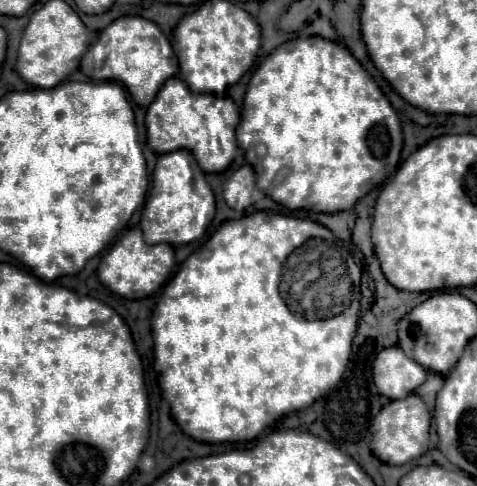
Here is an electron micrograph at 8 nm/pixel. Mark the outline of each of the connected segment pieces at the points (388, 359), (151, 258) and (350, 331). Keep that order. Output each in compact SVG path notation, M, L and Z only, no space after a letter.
M388 347L376 355L372 377L384 397L404 399L426 381L426 369L406 357L400 347Z
M134 227L124 237L120 237L104 255L98 267L98 279L104 287L114 291L116 295L122 295L126 299L144 299L164 285L172 267L174 267L174 247L148 245L142 239L140 227Z
M256 211L238 221L226 221L207 238L196 253L192 253L182 263L178 273L164 287L162 299L158 301L152 313L154 369L162 395L170 403L174 421L180 425L180 429L186 435L202 443L224 443L224 441L246 443L256 439L264 429L271 427L280 418L318 401L326 391L330 391L342 379L350 359L350 347L356 335L358 319L360 319L360 269L356 267L354 259L350 259L348 249L342 247L342 243L334 237L330 229L308 219L296 219L268 211Z

